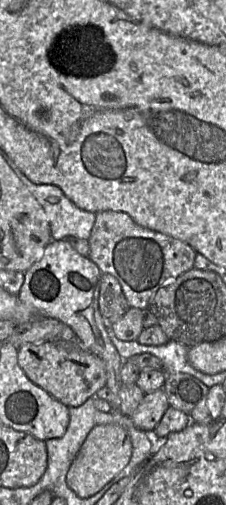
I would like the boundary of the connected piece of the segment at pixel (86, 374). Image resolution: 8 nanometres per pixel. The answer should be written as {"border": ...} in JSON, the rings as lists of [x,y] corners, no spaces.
{"border":[[[79,340],[71,342],[41,342],[24,344],[17,351],[18,364],[26,376],[53,398],[67,406],[78,407],[107,384],[103,361],[82,348]]]}

